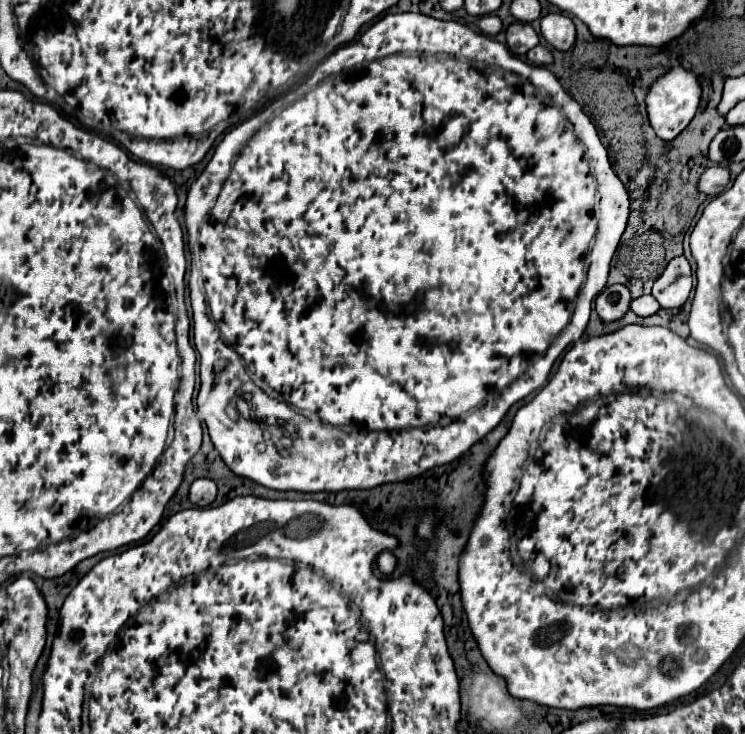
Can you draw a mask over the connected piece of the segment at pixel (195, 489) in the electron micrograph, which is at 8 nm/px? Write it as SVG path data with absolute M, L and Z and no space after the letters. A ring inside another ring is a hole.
M195 479L189 489L189 501L197 507L209 507L215 501L217 485L211 479Z

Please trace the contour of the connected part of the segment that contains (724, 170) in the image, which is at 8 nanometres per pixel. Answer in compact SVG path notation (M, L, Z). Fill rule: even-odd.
M713 165L709 167L703 175L701 175L701 181L699 181L699 191L705 193L705 195L719 195L727 183L729 183L729 167L719 167L719 165Z

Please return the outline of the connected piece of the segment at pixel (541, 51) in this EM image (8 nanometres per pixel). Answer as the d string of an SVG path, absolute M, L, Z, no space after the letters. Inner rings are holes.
M537 45L533 47L529 53L527 53L527 59L535 65L551 65L553 63L553 55L549 53L549 49L545 49L543 45Z

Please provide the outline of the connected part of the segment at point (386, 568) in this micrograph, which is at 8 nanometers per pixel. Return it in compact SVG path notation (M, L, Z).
M383 551L377 557L377 567L385 577L389 577L397 567L397 557L391 551Z

